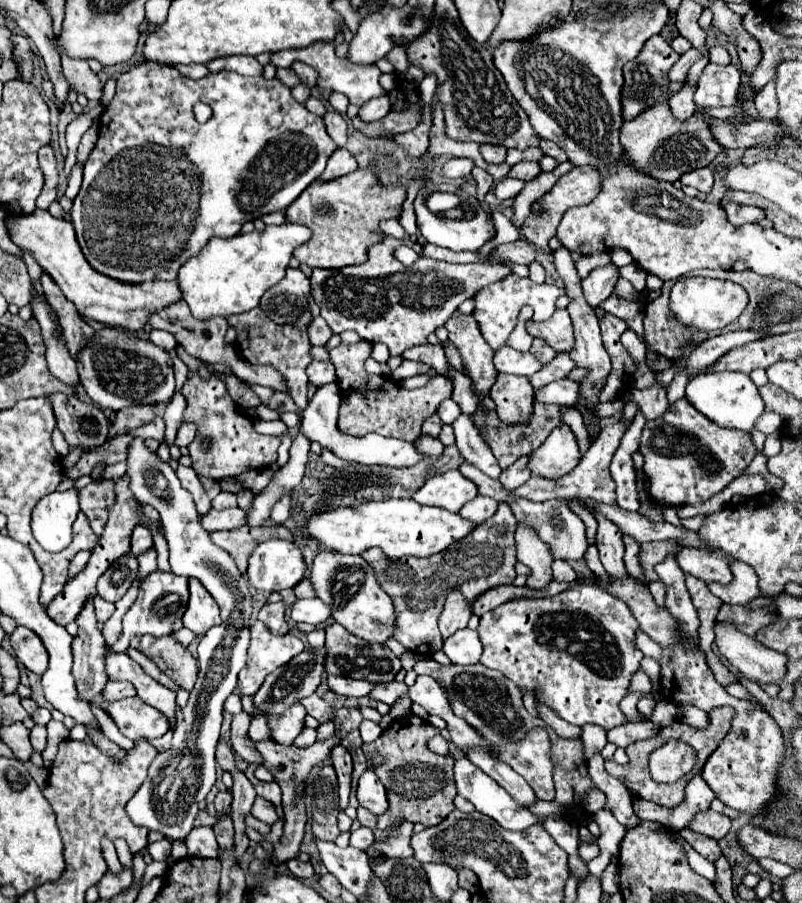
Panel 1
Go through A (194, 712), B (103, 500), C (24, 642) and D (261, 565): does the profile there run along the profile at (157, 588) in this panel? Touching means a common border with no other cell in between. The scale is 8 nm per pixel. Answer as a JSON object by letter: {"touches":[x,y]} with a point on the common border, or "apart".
{"A":{"touches":[179,575]},"B":"apart","C":"apart","D":"apart"}

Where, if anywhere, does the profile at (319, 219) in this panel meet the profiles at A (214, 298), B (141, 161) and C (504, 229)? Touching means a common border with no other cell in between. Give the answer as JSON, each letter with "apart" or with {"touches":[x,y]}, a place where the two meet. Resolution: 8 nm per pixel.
{"A":{"touches":[302,225]},"B":{"touches":[302,191]},"C":"apart"}

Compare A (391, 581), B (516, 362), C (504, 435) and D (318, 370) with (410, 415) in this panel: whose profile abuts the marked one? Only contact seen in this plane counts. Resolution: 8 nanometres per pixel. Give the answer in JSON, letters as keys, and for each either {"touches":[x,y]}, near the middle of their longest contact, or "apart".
{"A":"apart","B":"apart","C":"apart","D":{"touches":[335,370]}}

